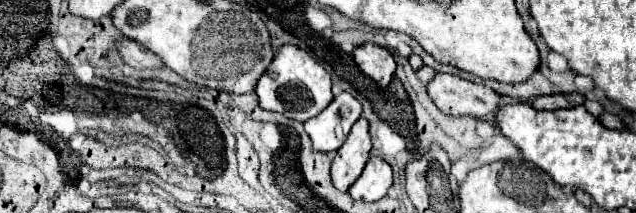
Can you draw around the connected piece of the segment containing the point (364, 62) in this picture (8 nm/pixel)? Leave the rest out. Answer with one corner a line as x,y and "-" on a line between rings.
363,43
353,49
353,59
357,67
379,87
387,87
391,83
395,73
395,59
389,49
375,43

